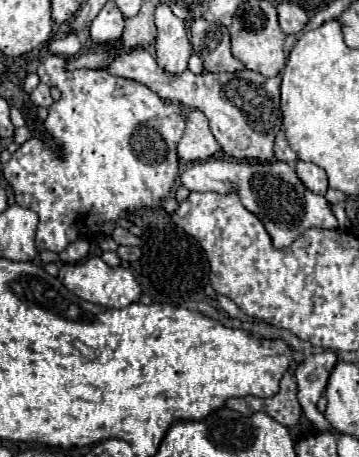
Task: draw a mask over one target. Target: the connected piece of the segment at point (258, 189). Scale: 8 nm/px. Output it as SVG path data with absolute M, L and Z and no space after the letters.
M209 158L205 162L197 162L189 166L181 176L179 182L187 186L189 190L197 192L219 192L229 194L235 190L243 202L243 206L253 212L263 226L267 228L273 246L283 250L293 244L305 230L309 228L337 228L337 218L331 210L331 204L307 190L307 186L297 178L295 168L287 162L227 162L227 160L215 160Z

